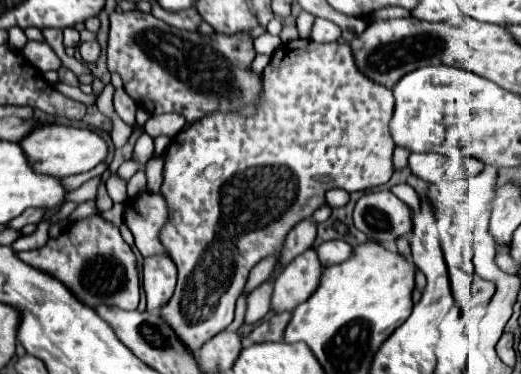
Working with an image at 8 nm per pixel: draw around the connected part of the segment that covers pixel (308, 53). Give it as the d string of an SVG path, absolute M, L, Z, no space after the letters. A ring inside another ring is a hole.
M297 38L287 44L281 44L273 52L269 66L263 70L263 100L261 100L255 116L251 116L251 118L243 118L237 114L205 116L203 120L191 124L187 130L181 130L169 142L169 146L163 154L165 164L163 164L163 184L161 184L161 194L165 196L165 202L169 204L169 222L165 224L165 228L161 228L161 244L165 244L165 250L173 258L173 262L179 270L179 278L177 278L177 288L175 288L173 296L169 298L169 304L165 304L165 310L161 310L159 316L173 328L173 332L177 332L177 336L181 336L181 340L185 340L185 344L189 344L189 348L193 348L193 354L197 354L201 350L201 344L205 344L209 338L213 338L215 334L219 334L233 322L235 300L241 296L241 290L247 282L249 270L265 256L277 256L277 258L281 256L285 236L293 228L293 224L297 224L299 220L311 218L311 214L317 208L327 206L327 202L325 202L327 190L343 188L347 192L359 192L359 190L371 190L371 188L377 188L377 186L383 186L389 182L389 178L395 172L393 170L395 144L393 144L393 138L389 138L389 120L393 116L393 106L395 106L393 92L385 86L371 82L357 70L351 48L347 44L339 44L339 42L317 44L313 40Z

